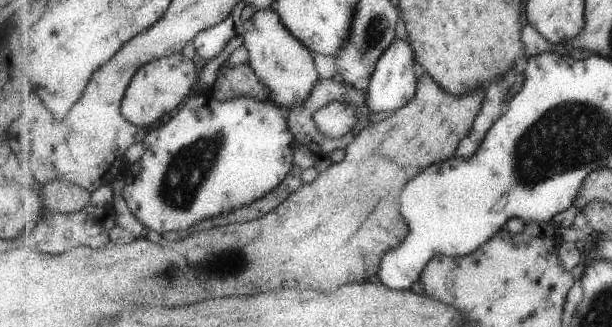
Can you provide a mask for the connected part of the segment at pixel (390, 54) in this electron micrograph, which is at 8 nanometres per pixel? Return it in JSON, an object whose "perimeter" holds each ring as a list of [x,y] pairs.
{"perimeter":[[[411,39],[396,40],[381,57],[376,71],[368,87],[369,99],[367,104],[374,113],[382,111],[396,111],[406,107],[416,96],[421,79],[418,79],[414,65],[417,61],[417,49]]]}

